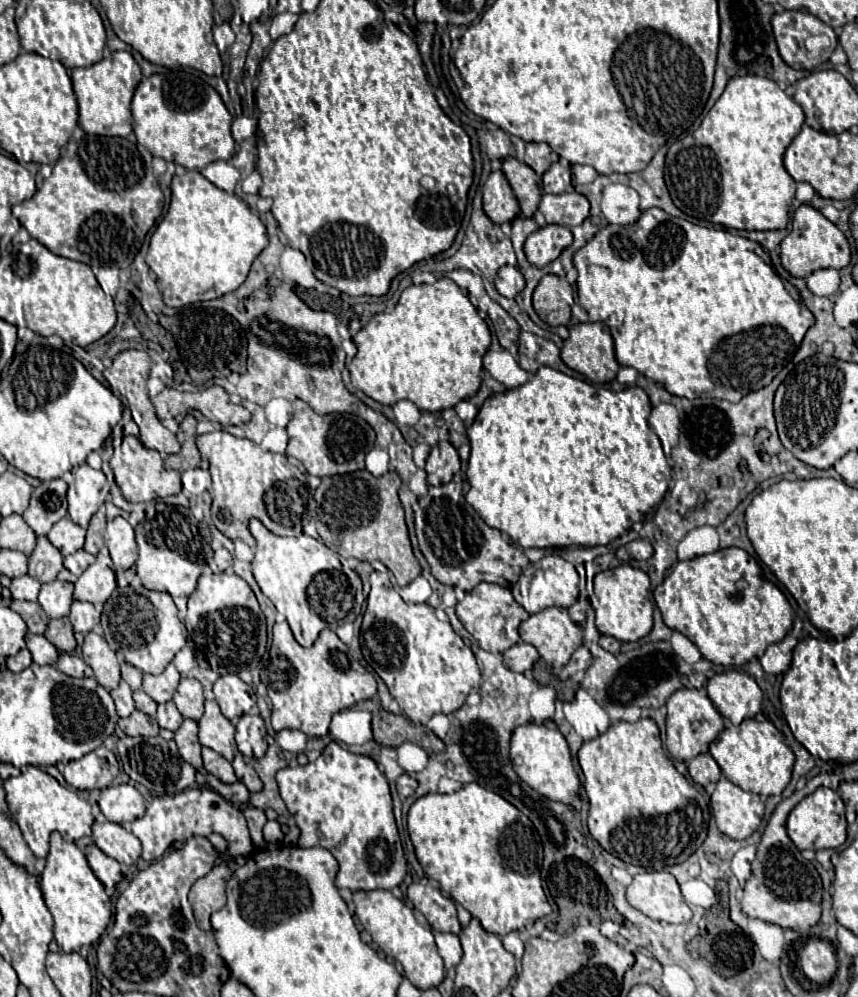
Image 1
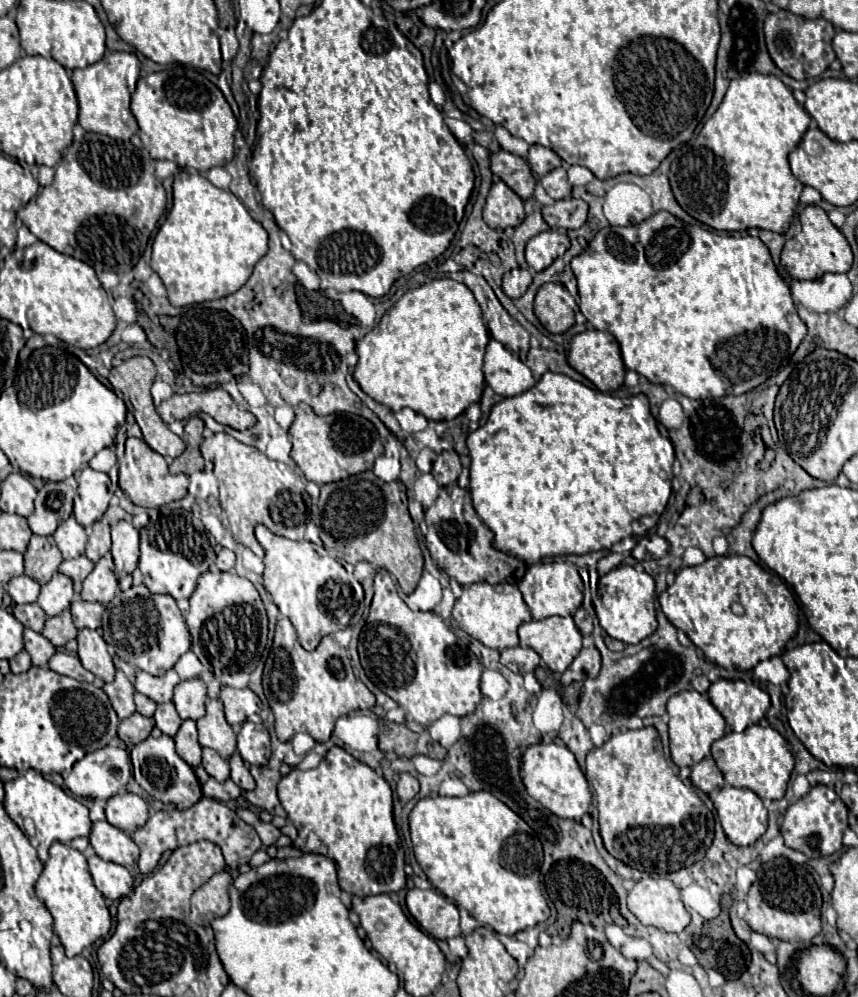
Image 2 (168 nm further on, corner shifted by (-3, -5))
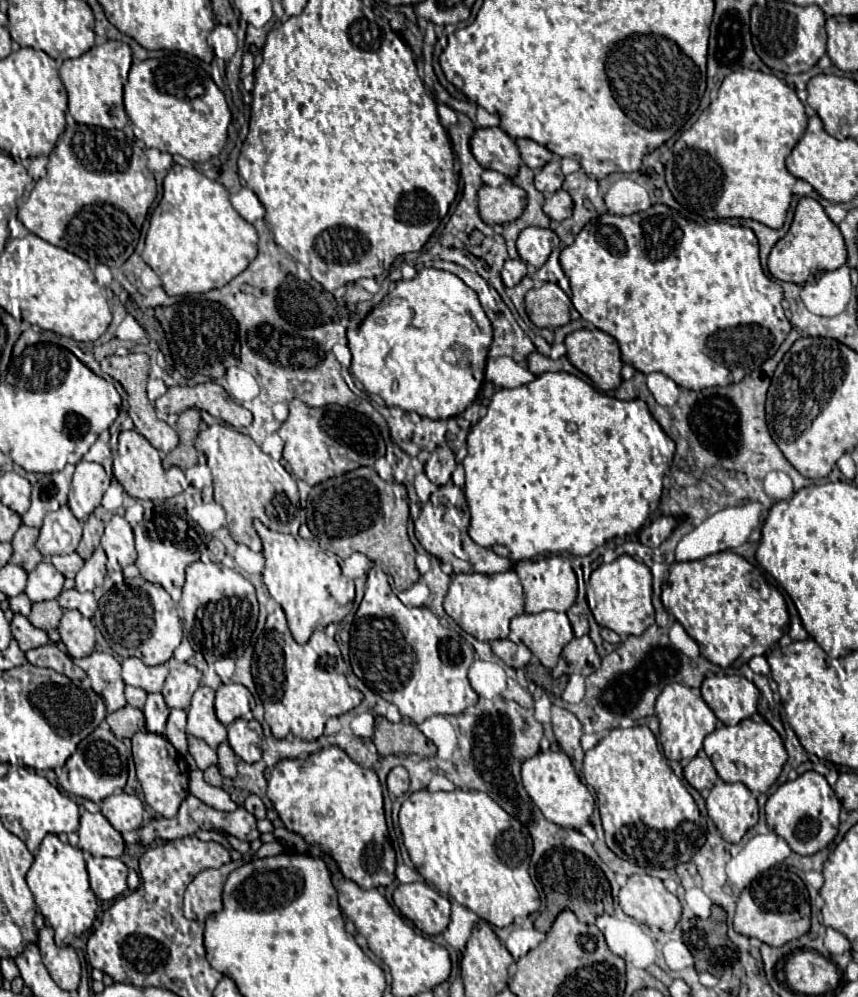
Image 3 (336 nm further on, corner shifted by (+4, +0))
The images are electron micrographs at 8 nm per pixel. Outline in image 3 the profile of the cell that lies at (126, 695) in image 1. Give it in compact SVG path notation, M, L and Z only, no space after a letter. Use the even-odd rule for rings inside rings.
M93 651L93 655L77 659L75 663L89 675L93 691L103 697L109 713L125 707L125 683L121 679L121 665L113 659L113 655Z

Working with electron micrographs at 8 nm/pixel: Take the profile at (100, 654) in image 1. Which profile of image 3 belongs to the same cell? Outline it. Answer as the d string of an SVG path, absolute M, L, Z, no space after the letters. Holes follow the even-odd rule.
M65 611L57 631L73 659L81 659L95 651L95 627L79 611Z

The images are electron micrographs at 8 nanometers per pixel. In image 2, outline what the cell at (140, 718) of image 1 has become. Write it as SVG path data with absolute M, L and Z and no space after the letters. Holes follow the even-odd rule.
M134 712L130 718L120 720L118 736L126 746L136 746L136 744L140 744L142 740L146 740L150 736L152 728L154 728L152 718L146 718L146 716Z

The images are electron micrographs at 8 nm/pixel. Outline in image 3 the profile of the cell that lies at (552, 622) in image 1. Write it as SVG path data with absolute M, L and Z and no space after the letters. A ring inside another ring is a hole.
M541 611L541 613L523 613L511 619L511 633L509 639L515 643L517 637L523 641L523 645L527 645L531 649L531 653L547 667L553 669L557 665L557 659L563 651L563 647L573 639L573 629L571 623L567 619L565 613L557 613L557 611Z

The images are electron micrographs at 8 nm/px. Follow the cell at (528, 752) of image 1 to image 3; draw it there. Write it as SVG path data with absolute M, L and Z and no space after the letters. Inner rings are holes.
M539 751L537 755L525 759L521 763L521 777L523 777L525 791L529 793L533 803L541 809L541 813L549 821L553 821L559 827L573 827L573 829L579 829L581 825L589 823L589 817L595 809L595 801L593 801L589 789L577 777L577 773L571 765L571 759L563 751L559 751L559 753Z

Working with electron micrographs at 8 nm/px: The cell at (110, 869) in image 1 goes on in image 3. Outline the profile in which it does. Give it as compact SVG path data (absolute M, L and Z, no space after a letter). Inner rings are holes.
M85 853L85 863L89 871L89 883L97 899L111 901L127 891L127 867L121 859L93 857Z

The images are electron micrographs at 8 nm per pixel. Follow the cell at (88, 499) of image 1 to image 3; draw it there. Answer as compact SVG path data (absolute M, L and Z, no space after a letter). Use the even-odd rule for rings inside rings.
M81 461L75 467L71 487L73 491L68 496L68 506L73 515L83 521L95 511L95 507L99 507L101 497L109 487L109 477L99 463Z

